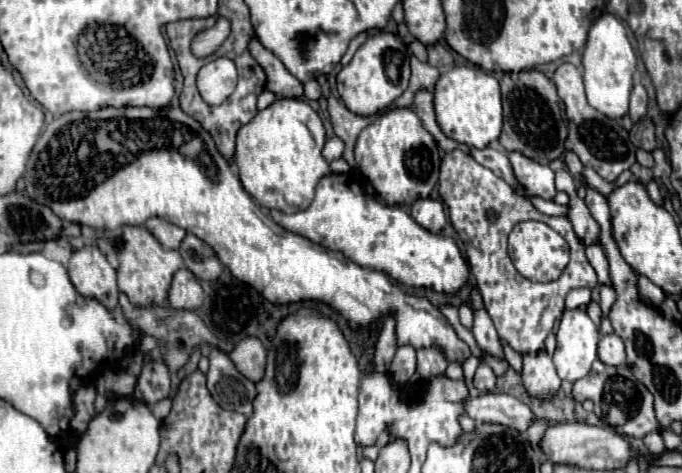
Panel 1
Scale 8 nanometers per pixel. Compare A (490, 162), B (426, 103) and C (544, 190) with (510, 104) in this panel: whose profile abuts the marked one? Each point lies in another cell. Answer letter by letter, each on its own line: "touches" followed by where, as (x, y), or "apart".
A: touches (502, 148)
B: apart
C: touches (528, 157)

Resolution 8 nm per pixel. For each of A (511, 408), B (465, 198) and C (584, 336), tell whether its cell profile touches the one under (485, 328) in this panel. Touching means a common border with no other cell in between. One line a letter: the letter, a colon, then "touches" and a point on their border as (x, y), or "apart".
A: apart
B: touches (488, 313)
C: apart

